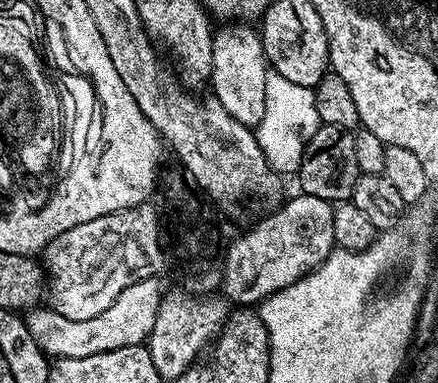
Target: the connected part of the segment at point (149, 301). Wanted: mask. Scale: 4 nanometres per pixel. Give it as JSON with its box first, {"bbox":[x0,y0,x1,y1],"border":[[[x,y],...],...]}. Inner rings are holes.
{"bbox":[26,278,162,359],"border":[[[159,278],[143,279],[118,297],[106,313],[98,313],[98,317],[90,317],[90,321],[70,321],[70,317],[62,317],[62,313],[51,309],[32,309],[27,312],[26,322],[30,329],[30,337],[42,350],[45,356],[62,359],[90,357],[94,353],[106,353],[110,349],[122,349],[126,345],[141,345],[154,329],[154,321],[158,317],[162,290]]]}

